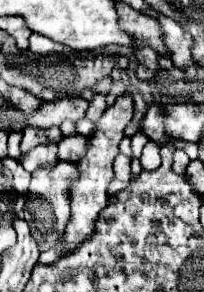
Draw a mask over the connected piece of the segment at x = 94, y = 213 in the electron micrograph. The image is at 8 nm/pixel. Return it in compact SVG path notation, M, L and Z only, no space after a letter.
M126 94L124 97L118 97L112 106L104 112L100 117L100 125L96 121L96 127L92 131L92 139L90 139L90 149L86 151L86 157L78 163L78 171L80 171L80 181L74 183L70 187L70 203L72 203L72 213L70 213L70 223L64 229L64 241L66 241L66 251L74 251L82 241L86 241L92 233L94 233L94 223L98 219L98 213L108 205L110 201L110 193L108 193L108 185L114 179L114 171L112 171L112 163L116 159L116 155L120 153L119 144L124 138L124 129L127 123L132 119L135 112L131 96Z

